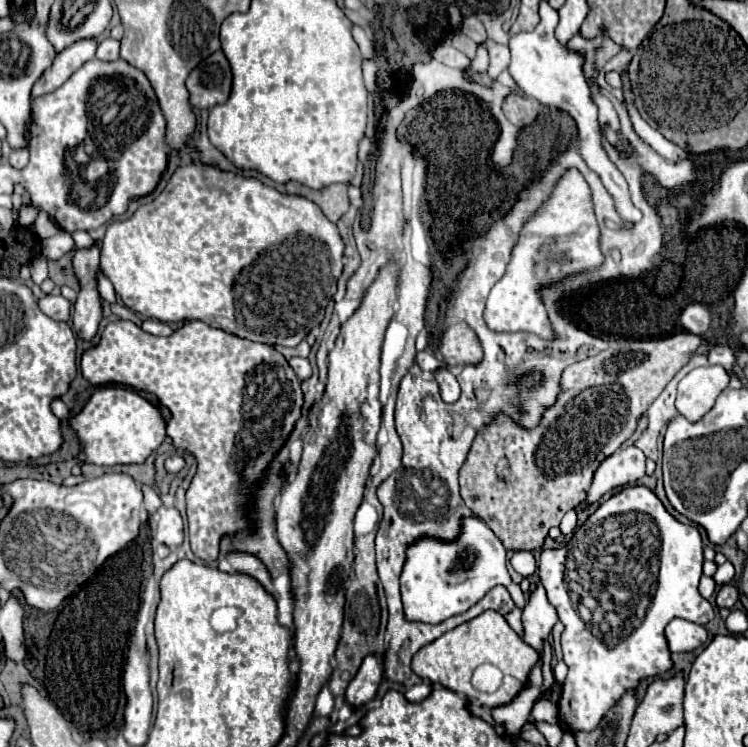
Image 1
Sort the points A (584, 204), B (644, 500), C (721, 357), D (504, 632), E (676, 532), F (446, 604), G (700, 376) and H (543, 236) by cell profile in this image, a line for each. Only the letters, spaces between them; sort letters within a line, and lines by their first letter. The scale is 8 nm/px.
A H
B E
C
D
F
G

